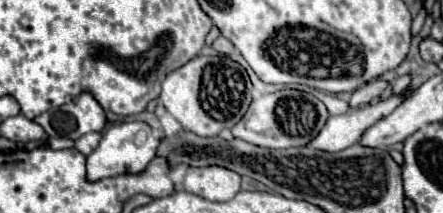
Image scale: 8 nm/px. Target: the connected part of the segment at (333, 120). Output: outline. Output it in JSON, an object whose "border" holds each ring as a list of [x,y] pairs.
{"border":[[[391,96],[383,102],[377,102],[371,106],[367,104],[355,112],[331,116],[323,126],[323,130],[309,144],[325,152],[339,152],[343,148],[349,148],[351,144],[359,142],[359,138],[367,128],[371,128],[377,120],[389,116],[401,102],[403,102],[403,96]]]}

